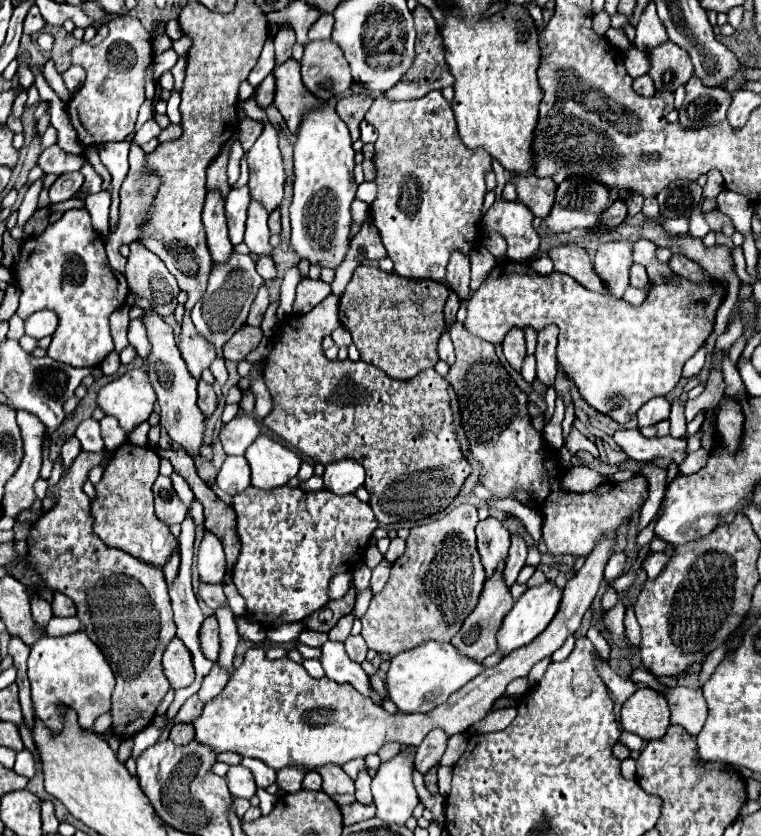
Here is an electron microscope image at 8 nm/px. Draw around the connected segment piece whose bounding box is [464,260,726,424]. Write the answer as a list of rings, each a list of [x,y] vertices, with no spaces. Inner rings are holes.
[[[506,260],[496,264],[484,284],[472,294],[464,326],[486,342],[502,344],[504,336],[514,326],[520,330],[534,328],[536,332],[540,332],[544,326],[556,324],[560,328],[556,348],[558,368],[566,374],[568,380],[576,384],[580,396],[594,410],[610,416],[618,424],[626,424],[650,398],[666,396],[680,382],[684,362],[694,356],[694,352],[706,342],[706,338],[714,330],[716,310],[722,304],[724,294],[726,292],[718,282],[706,282],[704,286],[696,286],[694,282],[676,276],[664,284],[652,286],[646,302],[634,308],[624,300],[586,290],[568,274],[552,272],[550,276],[540,276],[530,268],[530,264]]]

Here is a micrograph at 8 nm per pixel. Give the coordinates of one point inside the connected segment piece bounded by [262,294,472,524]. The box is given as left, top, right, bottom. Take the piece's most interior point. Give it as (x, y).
(401, 431)

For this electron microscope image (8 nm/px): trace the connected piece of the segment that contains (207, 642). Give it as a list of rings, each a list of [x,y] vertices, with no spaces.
[[[206,618],[200,630],[200,646],[202,652],[216,662],[218,660],[218,652],[220,652],[220,638],[218,638],[218,622],[216,618]]]

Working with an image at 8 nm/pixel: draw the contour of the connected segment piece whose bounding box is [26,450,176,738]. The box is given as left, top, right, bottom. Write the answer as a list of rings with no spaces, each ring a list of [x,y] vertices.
[[[80,452],[80,456],[74,460],[72,468],[62,476],[62,480],[50,490],[52,496],[58,498],[56,506],[48,512],[44,512],[30,528],[28,534],[28,556],[30,566],[36,568],[42,578],[46,580],[48,588],[54,592],[62,592],[76,604],[76,616],[82,622],[84,632],[98,644],[102,654],[106,656],[110,668],[116,674],[116,688],[112,692],[112,730],[118,738],[128,738],[138,734],[142,728],[146,728],[158,704],[170,690],[170,684],[162,672],[162,652],[166,644],[174,638],[176,626],[172,620],[172,608],[170,608],[170,596],[164,580],[162,568],[154,564],[146,564],[118,548],[108,548],[94,532],[92,532],[92,518],[90,518],[90,498],[82,492],[82,484],[88,478],[88,470],[92,466],[98,466],[106,456],[104,452]]]

